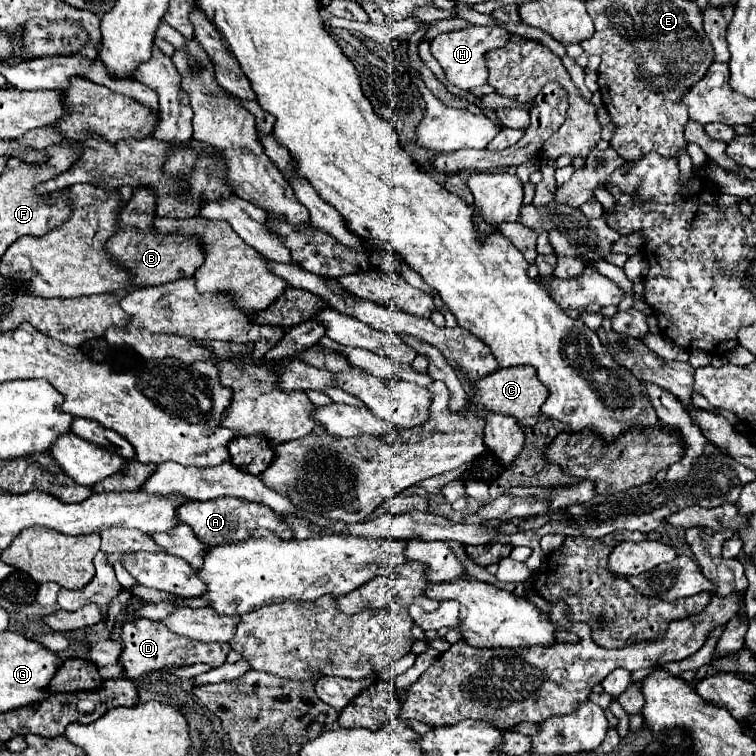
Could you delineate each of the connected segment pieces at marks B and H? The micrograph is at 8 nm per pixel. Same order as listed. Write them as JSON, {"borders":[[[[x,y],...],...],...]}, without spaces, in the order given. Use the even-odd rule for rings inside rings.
{"borders":[[[[136,188],[131,200],[120,212],[120,228],[116,236],[112,236],[106,242],[108,254],[118,260],[126,270],[132,270],[134,276],[134,286],[156,286],[156,284],[166,284],[174,282],[180,278],[194,276],[194,272],[202,266],[204,262],[204,250],[200,246],[200,240],[182,234],[158,234],[158,230],[153,226],[154,216],[156,216],[156,196],[150,188]],[[134,213],[134,216],[128,216]],[[130,222],[134,222],[130,226]]],[[[466,26],[456,32],[440,34],[432,40],[430,52],[432,56],[440,62],[440,66],[446,72],[446,78],[462,88],[462,90],[472,90],[478,86],[484,86],[488,82],[488,66],[486,66],[486,52],[494,48],[502,48],[510,40],[508,30],[500,26]]]]}

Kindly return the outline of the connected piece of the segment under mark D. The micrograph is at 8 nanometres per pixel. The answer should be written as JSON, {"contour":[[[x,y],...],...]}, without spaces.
{"contour":[[[138,618],[134,622],[128,622],[122,628],[122,654],[120,654],[120,664],[124,666],[124,676],[130,680],[140,678],[146,672],[154,672],[154,670],[166,670],[166,668],[178,668],[178,666],[192,666],[192,664],[208,664],[210,668],[216,668],[220,664],[224,664],[228,652],[230,652],[230,644],[220,644],[220,642],[198,642],[198,640],[190,640],[186,636],[174,634],[172,630],[168,630],[162,622],[156,620],[148,620],[148,618]]]}

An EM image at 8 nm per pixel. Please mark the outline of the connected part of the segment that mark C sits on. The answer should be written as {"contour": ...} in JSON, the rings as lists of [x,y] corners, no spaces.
{"contour":[[[516,366],[516,368],[502,368],[494,374],[476,382],[476,396],[470,404],[482,404],[490,412],[514,416],[524,428],[538,424],[540,408],[548,398],[548,388],[536,378],[536,370],[532,366]]]}

